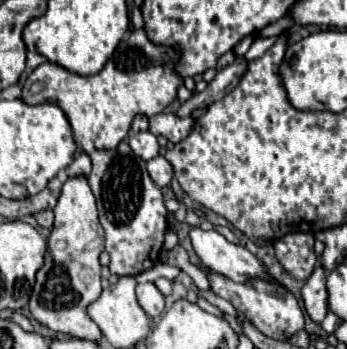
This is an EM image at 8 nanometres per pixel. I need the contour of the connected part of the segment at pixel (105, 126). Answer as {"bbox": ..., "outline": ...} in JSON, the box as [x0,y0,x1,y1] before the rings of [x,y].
{"bbox":[21,30,183,155],"outline":[[[133,30],[133,32],[125,34],[125,38],[119,42],[117,50],[113,52],[113,56],[109,58],[109,62],[105,64],[105,68],[99,74],[79,76],[79,74],[73,74],[51,62],[39,64],[23,80],[21,100],[25,104],[45,104],[45,102],[57,104],[65,112],[65,116],[71,124],[76,144],[88,155],[95,150],[111,150],[111,148],[117,148],[117,144],[127,136],[127,132],[131,128],[131,120],[137,114],[147,114],[147,116],[159,114],[177,98],[177,88],[183,84],[183,78],[173,70],[177,58],[179,58],[177,50],[173,50],[169,46],[155,46],[145,36],[145,30]]]}

